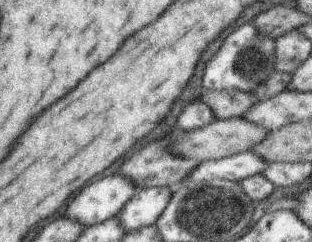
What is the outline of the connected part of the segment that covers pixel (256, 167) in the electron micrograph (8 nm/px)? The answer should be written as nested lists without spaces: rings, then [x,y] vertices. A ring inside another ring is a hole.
[[[245,151],[219,160],[203,161],[183,184],[187,181],[211,182],[217,179],[239,183],[243,179],[261,174],[268,164],[255,151]]]

